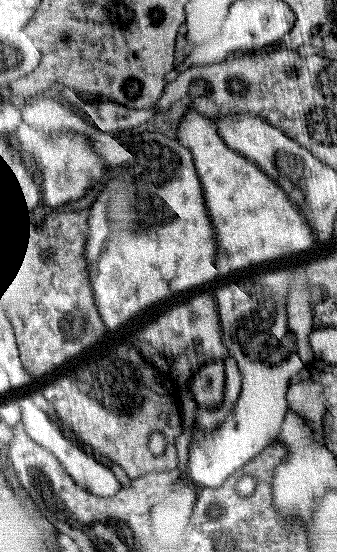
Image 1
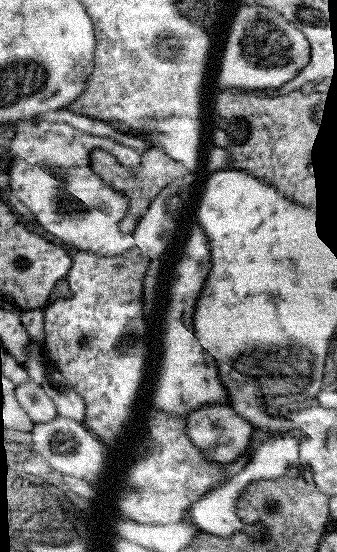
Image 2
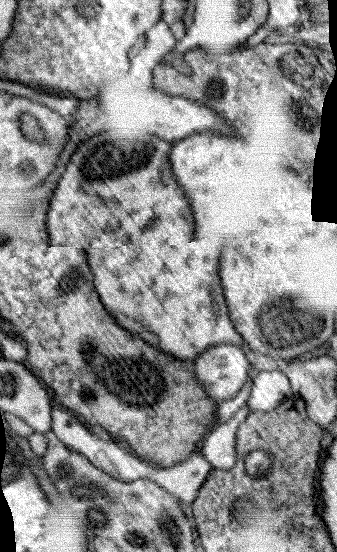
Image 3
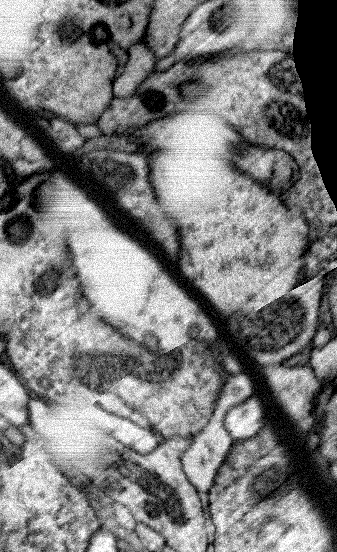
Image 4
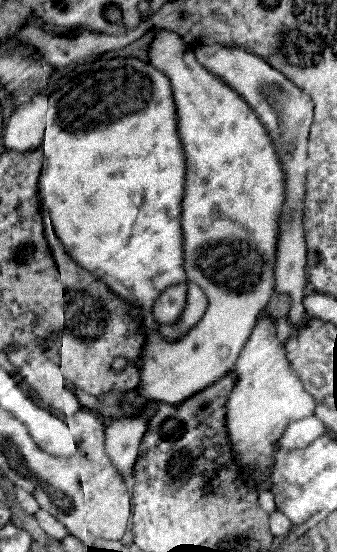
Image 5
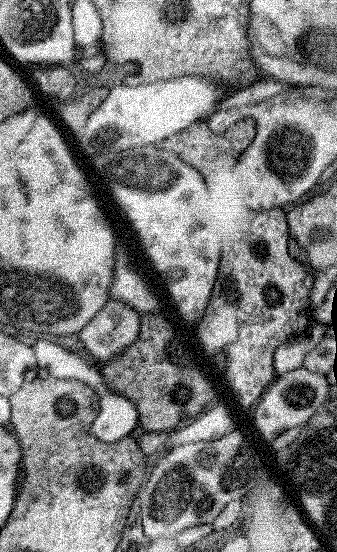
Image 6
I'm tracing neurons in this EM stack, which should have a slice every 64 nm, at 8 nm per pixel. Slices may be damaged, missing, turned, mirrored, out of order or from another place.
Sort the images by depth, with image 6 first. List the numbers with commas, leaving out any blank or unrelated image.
6, 2, 3, 4, 1, 5

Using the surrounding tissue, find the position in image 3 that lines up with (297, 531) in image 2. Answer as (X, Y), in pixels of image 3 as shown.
(293, 460)

